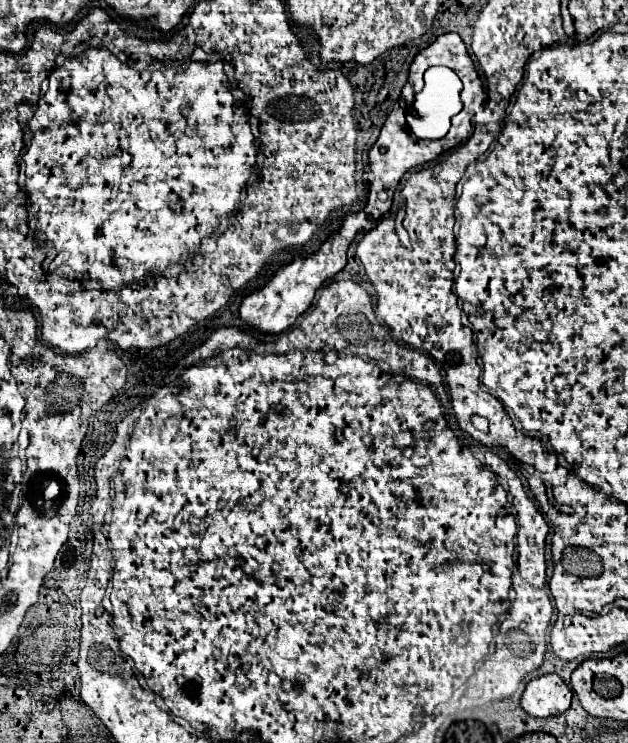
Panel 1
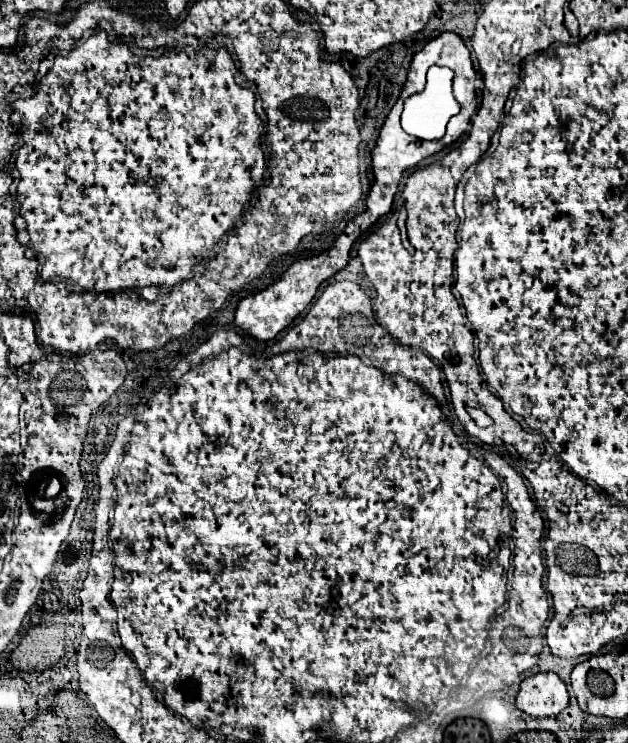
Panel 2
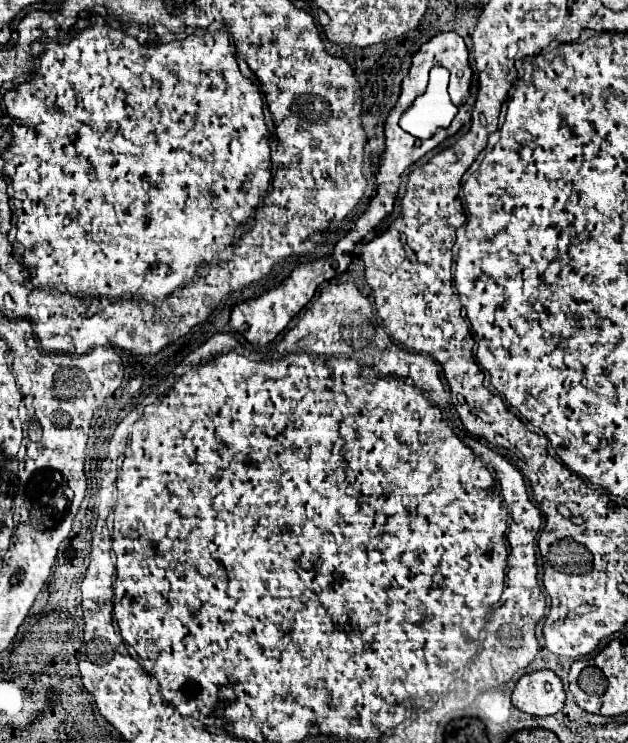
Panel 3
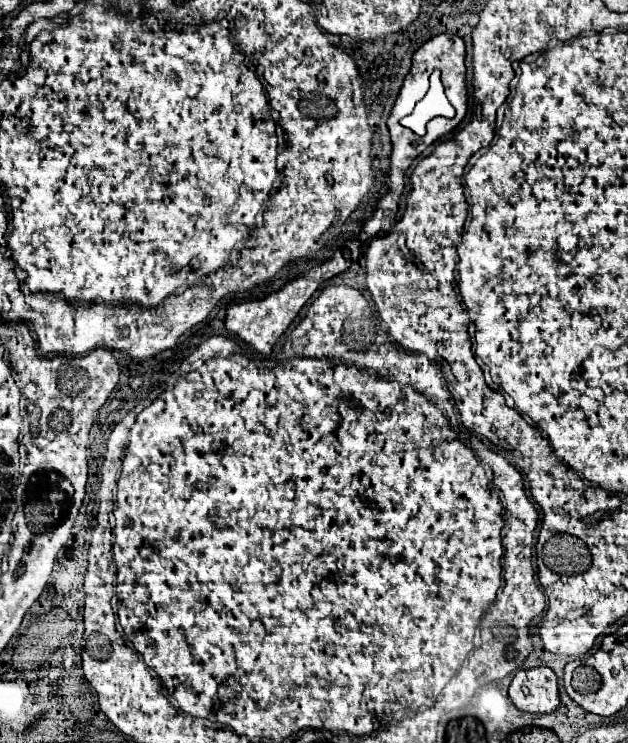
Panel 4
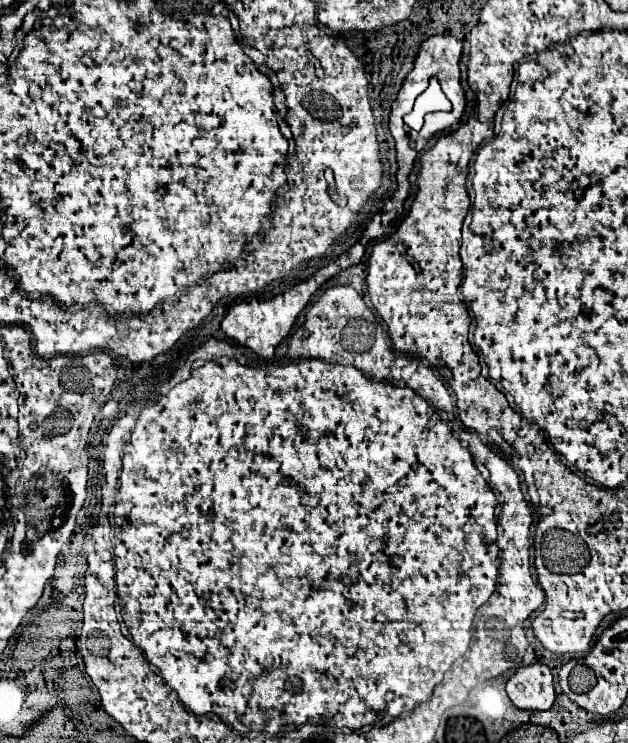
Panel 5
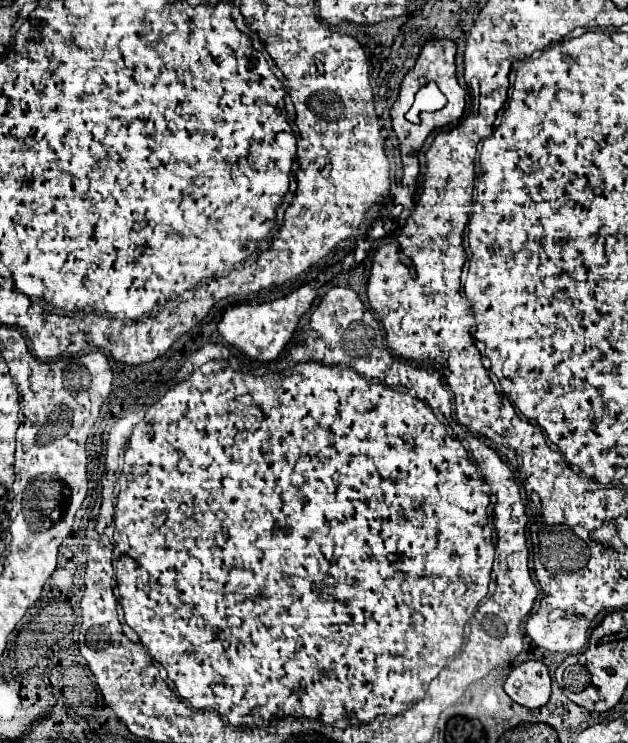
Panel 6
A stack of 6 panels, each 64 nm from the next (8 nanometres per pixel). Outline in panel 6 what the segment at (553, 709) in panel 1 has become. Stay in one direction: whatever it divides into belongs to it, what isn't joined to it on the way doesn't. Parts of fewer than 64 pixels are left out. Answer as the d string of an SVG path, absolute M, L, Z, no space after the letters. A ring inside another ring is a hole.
M528 660L508 674L504 690L514 702L526 708L540 708L550 698L550 672L542 662Z

